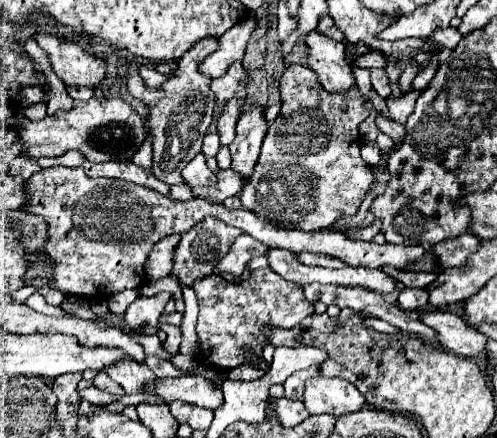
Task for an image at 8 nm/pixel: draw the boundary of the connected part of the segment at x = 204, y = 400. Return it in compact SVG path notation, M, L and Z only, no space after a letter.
M201 375L161 379L161 383L153 387L153 395L163 397L165 403L181 399L181 401L187 401L205 409L217 409L223 403L221 387Z

